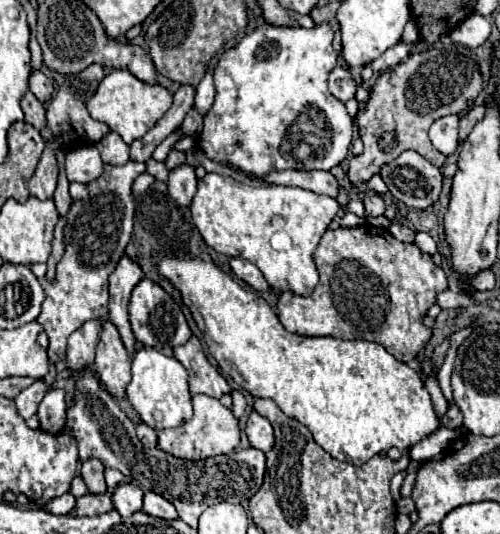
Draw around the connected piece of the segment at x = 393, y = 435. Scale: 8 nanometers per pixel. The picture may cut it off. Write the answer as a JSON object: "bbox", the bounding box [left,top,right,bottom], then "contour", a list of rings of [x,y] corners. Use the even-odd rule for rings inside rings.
{"bbox":[158,256,440,466],"contour":[[[164,256],[158,258],[158,270],[182,292],[184,304],[190,308],[202,336],[206,334],[204,340],[218,366],[232,376],[242,390],[250,392],[254,398],[272,398],[286,416],[308,426],[314,440],[332,458],[352,466],[362,466],[372,456],[388,452],[392,446],[406,452],[440,428],[440,418],[422,376],[404,362],[398,362],[382,344],[292,334],[284,330],[278,316],[262,296],[244,290],[216,264],[206,264],[198,258],[178,260],[174,256]]]}

